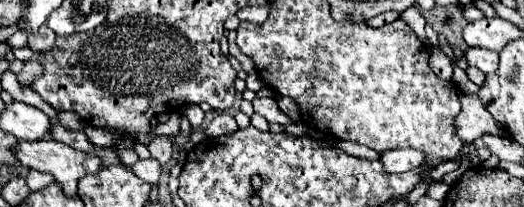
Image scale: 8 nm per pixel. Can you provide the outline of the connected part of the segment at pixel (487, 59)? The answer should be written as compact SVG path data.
M468 48L466 58L468 58L470 66L480 68L484 74L490 74L490 72L498 70L498 52L482 50L482 48Z

